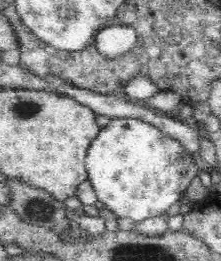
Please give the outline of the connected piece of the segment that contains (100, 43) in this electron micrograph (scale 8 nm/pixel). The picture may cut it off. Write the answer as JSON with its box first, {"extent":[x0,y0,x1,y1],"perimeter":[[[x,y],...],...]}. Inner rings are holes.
{"extent":[95,25,138,60],"perimeter":[[[111,25],[95,36],[96,48],[105,59],[114,60],[127,55],[138,42],[136,31],[129,26]]]}

